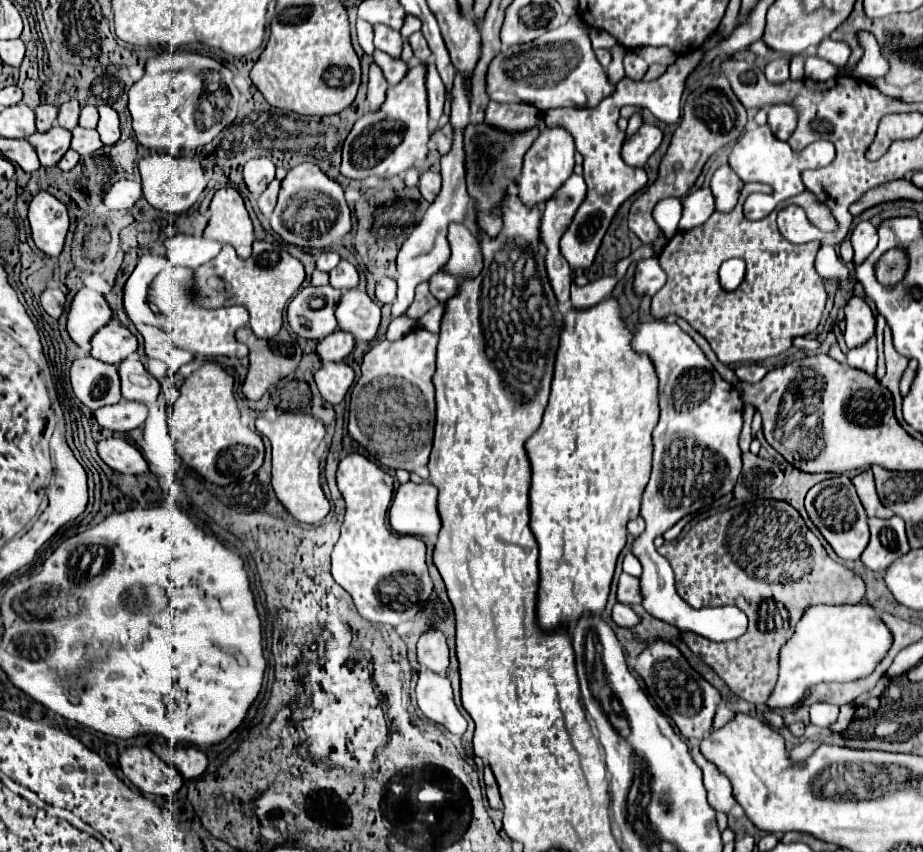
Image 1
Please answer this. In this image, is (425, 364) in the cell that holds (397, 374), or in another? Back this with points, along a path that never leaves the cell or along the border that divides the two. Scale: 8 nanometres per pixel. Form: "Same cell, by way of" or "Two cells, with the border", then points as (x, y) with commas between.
Same cell, by way of (411, 365)

